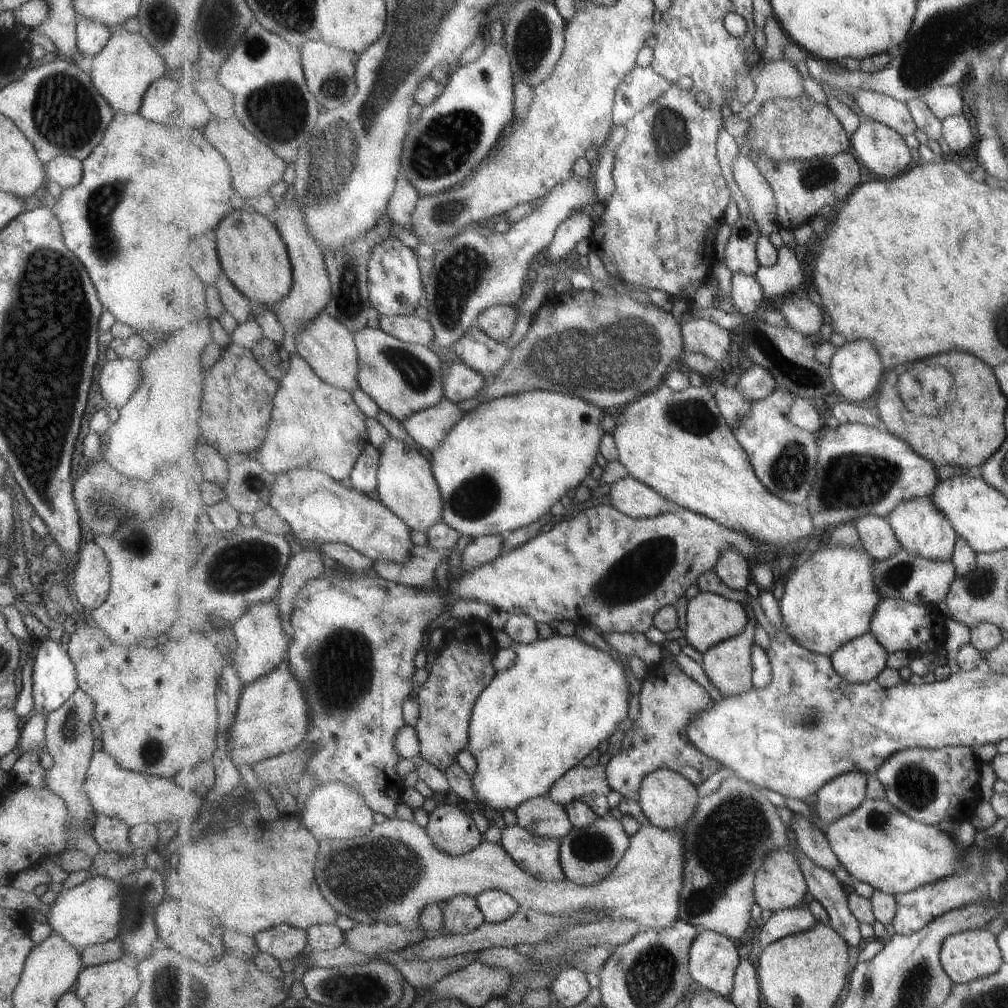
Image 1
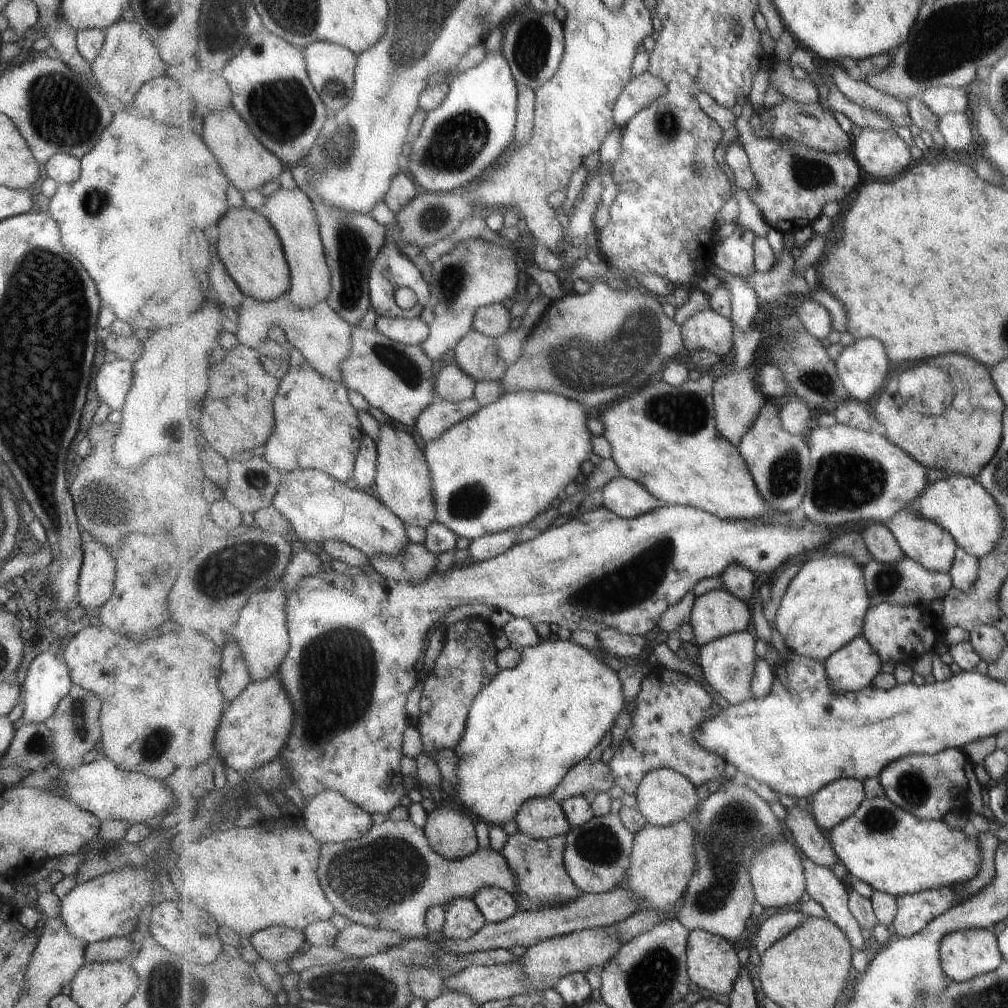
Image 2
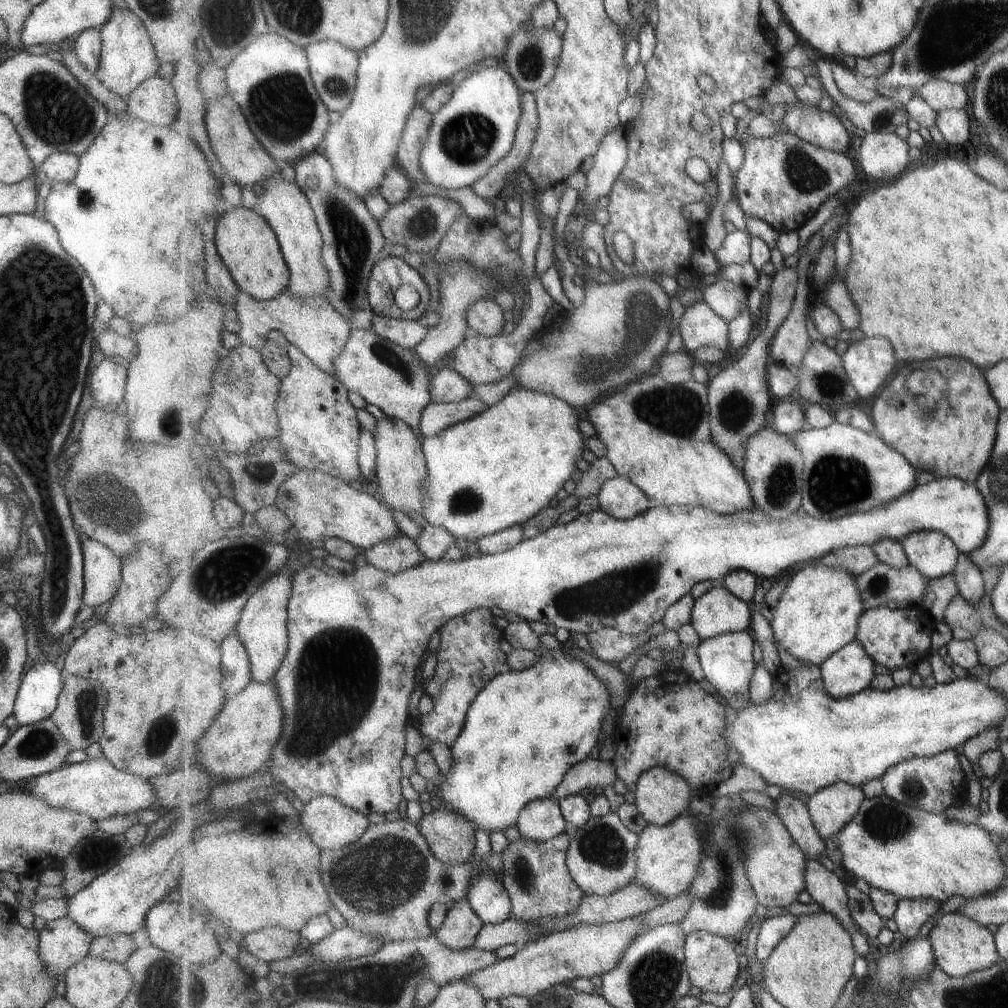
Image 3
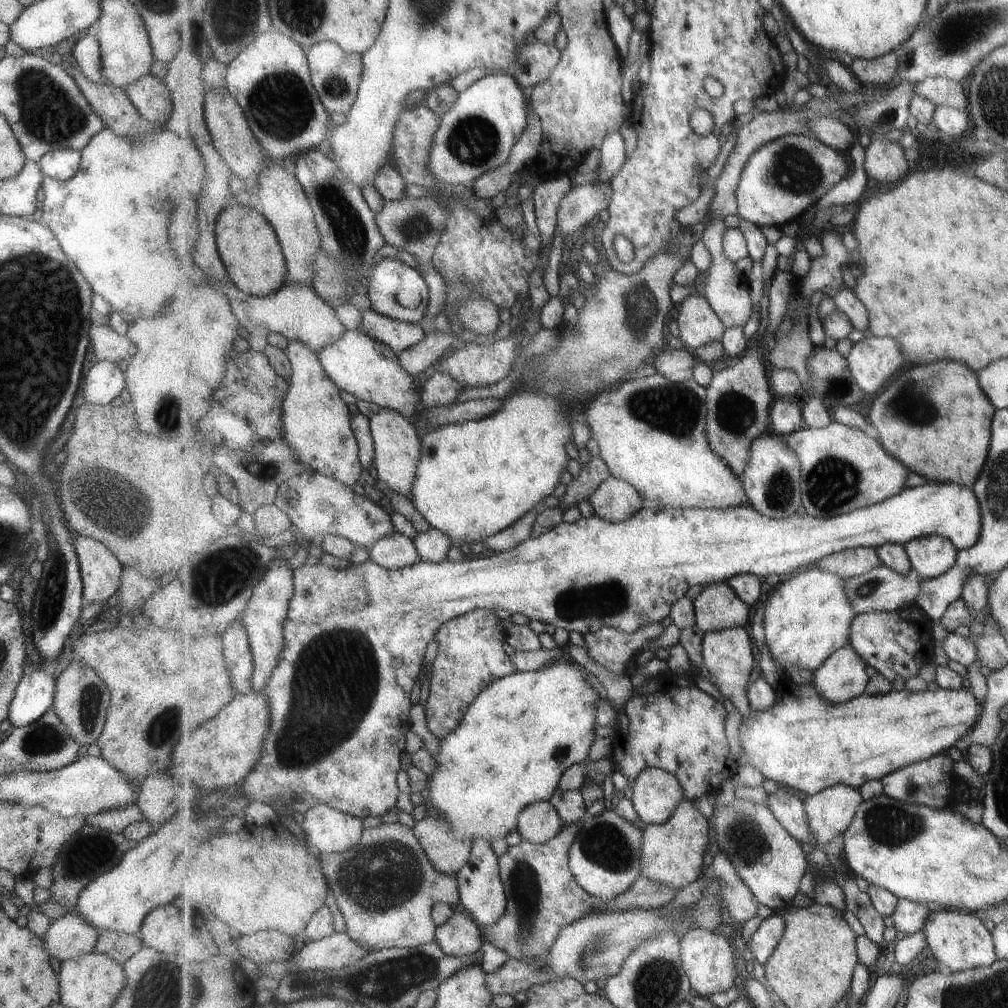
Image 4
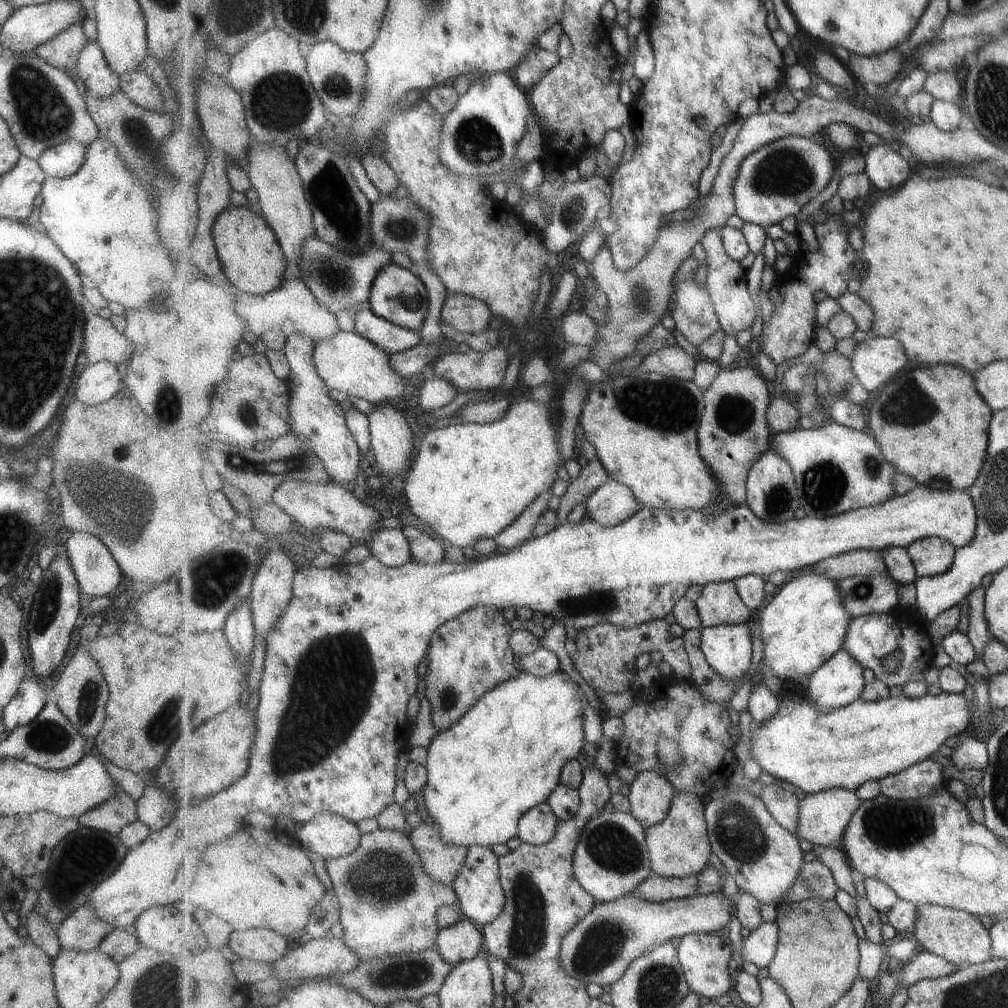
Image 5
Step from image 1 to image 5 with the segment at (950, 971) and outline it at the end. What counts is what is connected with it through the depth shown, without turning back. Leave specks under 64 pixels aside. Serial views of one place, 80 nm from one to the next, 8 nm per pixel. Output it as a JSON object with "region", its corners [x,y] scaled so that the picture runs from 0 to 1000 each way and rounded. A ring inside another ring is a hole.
{"region":[[[911,898],[911,915],[908,926],[906,927],[917,938],[919,943],[926,944],[946,955],[953,960],[959,957],[972,957],[985,950],[984,937],[982,929],[971,915],[970,910],[965,910],[956,904],[949,904],[931,898]]]}

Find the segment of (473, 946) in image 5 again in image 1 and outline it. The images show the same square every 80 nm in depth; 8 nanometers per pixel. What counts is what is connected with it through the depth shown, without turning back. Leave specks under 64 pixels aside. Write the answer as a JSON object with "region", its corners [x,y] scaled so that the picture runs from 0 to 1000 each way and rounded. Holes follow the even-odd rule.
{"region":[[[456,888],[438,900],[442,927],[466,927],[482,916],[472,890]]]}

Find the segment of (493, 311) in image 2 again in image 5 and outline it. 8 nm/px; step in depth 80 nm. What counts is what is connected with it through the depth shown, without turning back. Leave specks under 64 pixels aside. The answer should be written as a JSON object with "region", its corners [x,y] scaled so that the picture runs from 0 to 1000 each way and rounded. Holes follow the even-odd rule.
{"region":[[[451,290],[443,293],[438,315],[439,321],[443,321],[451,328],[470,332],[484,325],[489,312],[478,298]]]}

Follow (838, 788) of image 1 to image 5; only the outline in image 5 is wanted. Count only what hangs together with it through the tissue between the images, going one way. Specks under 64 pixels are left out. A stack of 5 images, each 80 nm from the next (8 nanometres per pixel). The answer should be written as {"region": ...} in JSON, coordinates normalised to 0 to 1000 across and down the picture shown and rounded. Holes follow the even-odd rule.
{"region":[[[824,783],[808,789],[799,789],[794,794],[794,805],[792,806],[792,829],[805,835],[806,838],[820,840],[832,831],[836,832],[838,821],[843,818],[847,808],[851,806],[855,794],[849,785],[840,783]]]}

